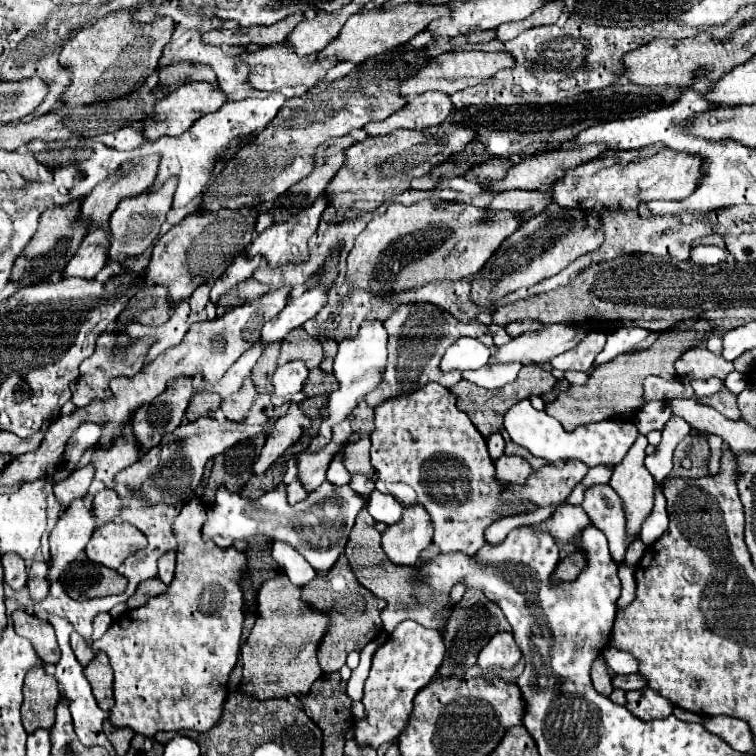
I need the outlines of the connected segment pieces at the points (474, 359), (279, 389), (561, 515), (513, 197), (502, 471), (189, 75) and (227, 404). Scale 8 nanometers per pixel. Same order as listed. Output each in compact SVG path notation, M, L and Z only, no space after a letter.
M461 337L457 339L441 359L441 371L465 371L481 369L491 355L491 349L477 339Z
M289 361L281 367L277 367L277 371L273 375L275 395L283 397L283 395L293 395L293 393L301 391L307 375L309 375L309 371L307 371L305 363L301 363L301 361Z
M559 505L559 509L553 513L553 517L549 517L547 521L535 525L539 529L547 529L553 537L573 543L579 533L581 527L585 527L585 523L589 523L589 517L583 507L573 507L573 505Z
M513 189L513 191L503 191L495 193L489 211L511 211L511 213L527 213L527 215L537 215L545 207L553 203L553 197L549 193L541 191L523 191L523 189Z
M503 455L495 461L495 477L501 485L525 485L525 481L531 477L533 469L531 465L515 455Z
M179 61L173 63L169 67L159 69L159 83L161 85L169 85L169 83L189 83L189 81L207 81L207 83L215 83L215 71L209 65L201 65L201 63L187 63L187 61Z
M247 377L247 379L243 381L243 387L241 387L237 393L229 395L229 397L221 403L221 409L223 409L225 417L227 417L229 421L241 421L241 419L245 417L245 413L249 411L249 407L253 405L255 395L257 395L255 385L253 385L251 377Z

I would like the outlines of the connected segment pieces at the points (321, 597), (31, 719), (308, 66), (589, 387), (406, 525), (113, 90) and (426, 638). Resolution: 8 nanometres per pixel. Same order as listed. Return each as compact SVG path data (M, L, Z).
M345 555L337 559L333 569L325 575L317 575L301 589L303 599L317 607L319 611L325 611L333 623L329 627L329 635L325 635L325 641L319 647L319 663L325 673L335 673L345 665L345 657L351 651L361 651L369 641L377 639L377 635L383 631L379 613L385 607L385 601L375 597L369 589L365 589L353 575L349 561Z
M33 667L25 677L23 687L23 727L27 733L35 729L51 729L55 723L55 705L59 699L59 685L53 675L47 675L43 667Z
M269 45L269 47L263 47L259 51L255 51L253 55L249 55L249 59L245 59L249 63L249 83L255 87L255 89L263 89L263 91L277 91L281 89L283 85L307 85L307 87L313 87L315 83L319 83L325 73L335 67L339 63L339 59L335 57L329 57L329 59L317 59L317 57L301 57L293 51L293 47L289 45Z
M703 327L659 335L659 339L653 343L651 349L635 353L635 355L619 355L613 361L593 369L585 385L571 385L567 391L561 391L553 403L545 405L545 411L551 417L555 417L567 433L575 431L581 425L609 419L605 413L609 413L611 417L617 413L633 413L643 405L643 379L649 375L657 375L663 379L675 379L677 375L675 375L673 363L685 351L699 345L703 341L703 335L705 335Z
M413 505L403 511L401 521L381 533L381 547L395 565L415 565L431 539L433 523L429 513L421 505Z
M113 11L93 23L87 29L81 29L73 35L61 51L61 63L67 65L73 73L73 85L61 97L65 105L89 105L99 101L111 101L115 97L125 97L125 93L137 89L147 75L157 69L159 57L169 43L175 31L171 17L161 17L153 23L133 21L131 11Z
M405 621L389 635L389 639L375 651L371 673L365 681L365 719L355 725L353 733L359 747L379 749L379 745L395 741L401 731L405 731L413 711L413 697L419 689L433 681L443 659L445 643L441 631L437 629L427 629L415 621Z

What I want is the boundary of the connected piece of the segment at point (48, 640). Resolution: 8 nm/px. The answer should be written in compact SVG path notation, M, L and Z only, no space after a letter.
M23 609L13 611L11 619L13 619L15 633L21 637L27 637L33 643L33 647L35 647L37 655L43 659L43 663L57 663L59 647L57 647L55 631L49 621L41 621Z

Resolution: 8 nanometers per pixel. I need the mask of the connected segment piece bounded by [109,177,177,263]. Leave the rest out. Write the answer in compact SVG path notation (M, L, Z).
M171 177L157 191L147 189L147 191L135 195L135 197L123 199L119 203L117 211L113 211L111 221L109 221L109 231L111 231L111 237L113 237L111 247L109 247L109 261L123 263L127 257L143 253L153 243L153 239L159 235L159 229L165 221L167 211L171 209L175 189L177 189L177 177Z

